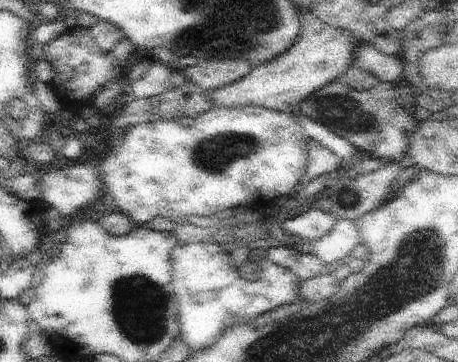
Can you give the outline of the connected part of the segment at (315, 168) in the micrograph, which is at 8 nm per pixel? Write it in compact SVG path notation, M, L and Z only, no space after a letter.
M310 139L308 143L308 168L299 186L307 186L313 179L323 174L336 175L342 172L342 161L329 148Z

